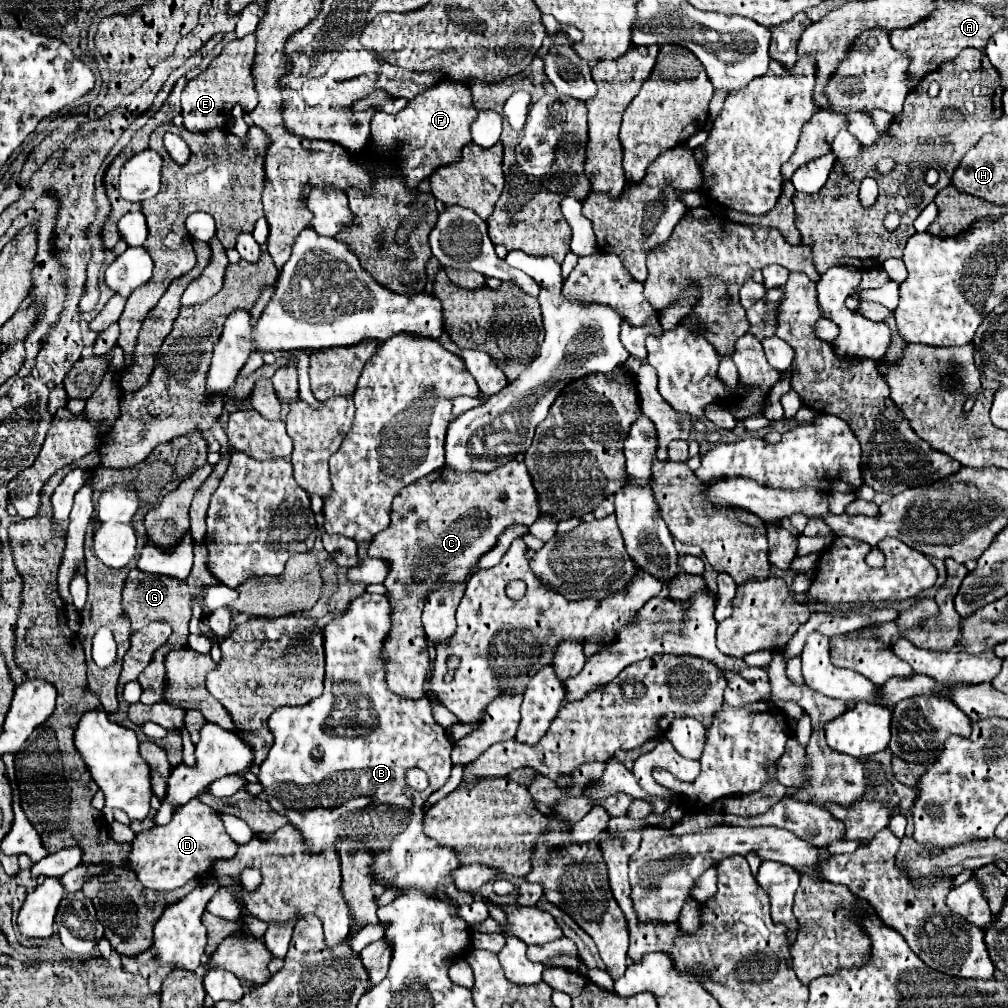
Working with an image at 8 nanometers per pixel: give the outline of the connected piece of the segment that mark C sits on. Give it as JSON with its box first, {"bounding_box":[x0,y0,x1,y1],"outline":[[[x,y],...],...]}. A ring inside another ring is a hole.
{"bounding_box":[368,460,540,698],"outline":[[[510,460],[506,466],[496,468],[492,472],[452,472],[452,468],[444,466],[416,482],[408,488],[402,488],[400,494],[392,502],[392,522],[390,526],[376,534],[376,538],[368,546],[368,556],[384,558],[390,564],[390,574],[384,580],[388,588],[386,596],[392,606],[392,632],[386,638],[384,646],[384,662],[388,674],[388,686],[392,692],[406,698],[422,698],[426,696],[422,690],[426,672],[428,672],[428,652],[424,642],[424,630],[420,620],[420,608],[424,608],[424,596],[434,592],[442,584],[462,582],[468,576],[468,570],[478,562],[482,554],[486,554],[498,540],[504,528],[512,524],[532,526],[540,516],[540,502],[536,496],[536,488],[532,488],[532,480],[522,462]]]}

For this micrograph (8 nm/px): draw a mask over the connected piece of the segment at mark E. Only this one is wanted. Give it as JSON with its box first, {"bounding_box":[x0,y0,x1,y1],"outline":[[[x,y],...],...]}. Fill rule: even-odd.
{"bounding_box":[182,34,258,132],"outline":[[[254,34],[228,42],[222,54],[210,62],[206,72],[186,84],[182,92],[182,116],[184,126],[188,130],[192,132],[210,132],[214,128],[226,130],[234,106],[256,106],[258,96],[254,90],[254,78],[250,74],[254,62],[254,48],[256,48]]]}

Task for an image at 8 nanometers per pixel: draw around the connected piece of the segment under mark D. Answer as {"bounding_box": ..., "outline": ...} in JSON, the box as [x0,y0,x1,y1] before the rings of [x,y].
{"bounding_box":[126,798,238,890],"outline":[[[198,798],[178,808],[172,820],[164,826],[152,826],[136,834],[126,866],[150,890],[176,890],[190,880],[208,880],[214,876],[216,860],[230,860],[236,856],[238,844],[224,832],[220,814]]]}

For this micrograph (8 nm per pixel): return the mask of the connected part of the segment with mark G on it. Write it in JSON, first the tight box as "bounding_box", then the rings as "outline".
{"bounding_box":[122,542,220,704],"outline":[[[202,542],[194,544],[194,566],[192,566],[190,576],[182,582],[172,580],[170,576],[156,576],[156,574],[148,574],[148,572],[138,572],[138,568],[130,572],[122,596],[124,596],[124,610],[132,620],[132,628],[144,628],[150,622],[162,620],[162,622],[168,622],[174,630],[170,640],[154,652],[152,662],[146,666],[146,670],[138,678],[140,684],[144,686],[144,694],[142,694],[144,704],[156,704],[156,680],[158,680],[158,672],[164,672],[164,656],[176,648],[188,646],[188,636],[190,636],[188,622],[192,618],[192,600],[202,602],[204,600],[202,590],[206,586],[216,586],[216,584],[220,584],[220,580],[216,580],[212,576],[212,572],[208,572],[208,548]]]}

